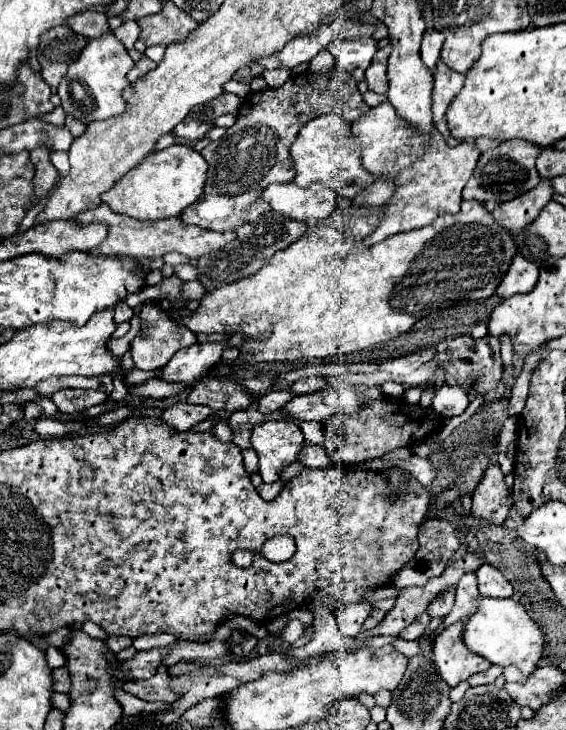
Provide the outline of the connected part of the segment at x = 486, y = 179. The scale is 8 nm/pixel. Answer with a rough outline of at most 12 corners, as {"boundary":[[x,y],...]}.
{"boundary":[[506,140],[480,156],[464,200],[512,200],[540,182],[540,146]]}

